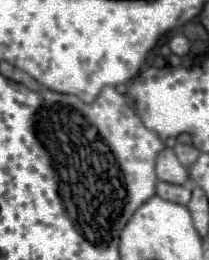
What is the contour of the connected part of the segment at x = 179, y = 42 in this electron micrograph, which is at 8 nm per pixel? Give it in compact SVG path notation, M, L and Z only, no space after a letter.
M175 34L171 40L169 40L169 48L173 54L177 56L187 56L189 54L189 40L183 36L183 34Z

